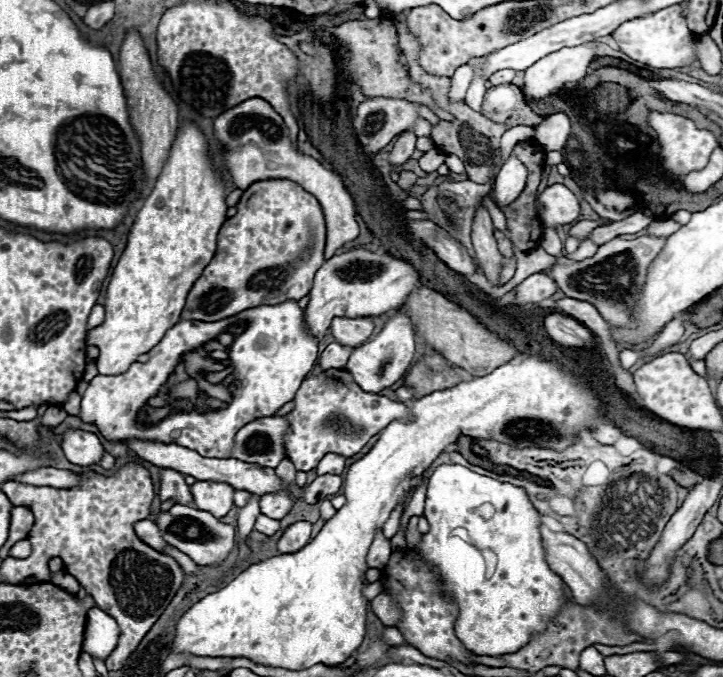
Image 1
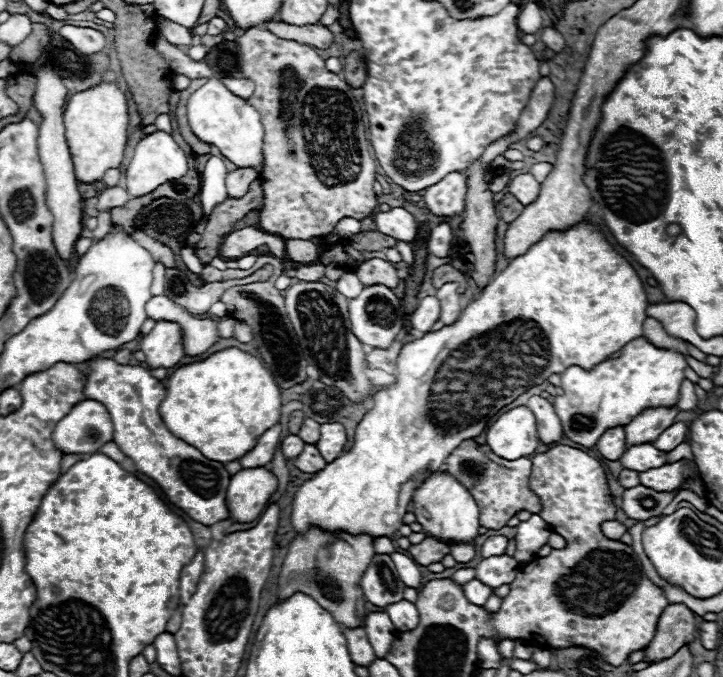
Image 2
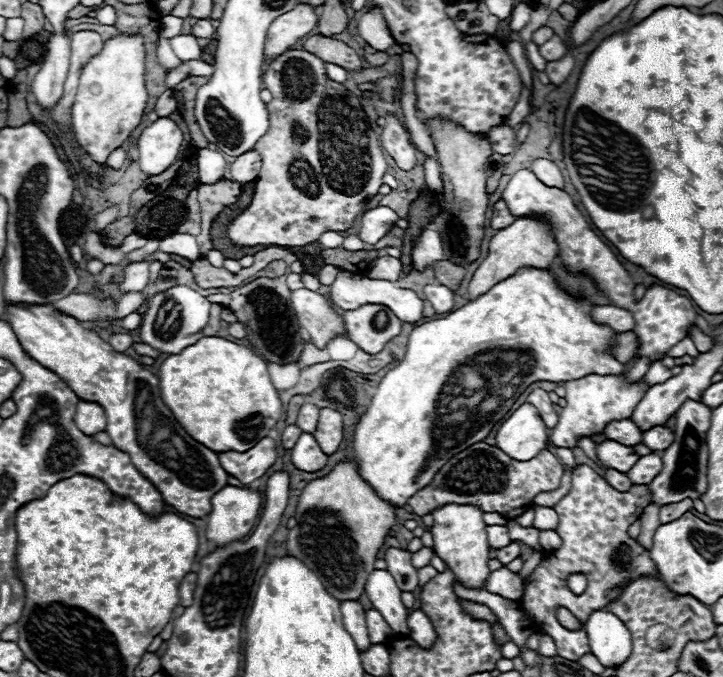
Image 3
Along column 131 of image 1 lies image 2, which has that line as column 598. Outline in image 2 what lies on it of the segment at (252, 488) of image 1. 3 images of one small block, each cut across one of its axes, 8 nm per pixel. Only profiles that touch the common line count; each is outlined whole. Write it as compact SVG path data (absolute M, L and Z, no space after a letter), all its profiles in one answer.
M616 426L616 428L610 428L606 430L600 440L596 442L594 446L604 458L608 460L618 460L620 454L624 452L626 448L626 432L624 432L624 426Z

